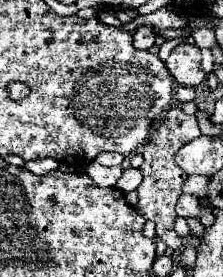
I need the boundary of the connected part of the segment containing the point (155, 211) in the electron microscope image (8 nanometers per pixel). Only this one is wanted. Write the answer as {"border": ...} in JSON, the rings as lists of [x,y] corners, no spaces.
{"border":[[[170,107],[166,113],[162,113],[156,127],[150,131],[150,135],[146,137],[146,141],[142,145],[144,163],[142,163],[140,171],[142,171],[144,179],[138,187],[136,211],[140,215],[144,215],[144,219],[156,223],[158,237],[172,251],[178,251],[184,245],[184,239],[178,237],[178,233],[174,231],[174,219],[176,219],[176,201],[182,195],[182,183],[188,179],[188,175],[174,163],[174,155],[180,147],[184,147],[188,141],[192,141],[196,137],[200,137],[196,115],[186,115],[178,107]]]}

